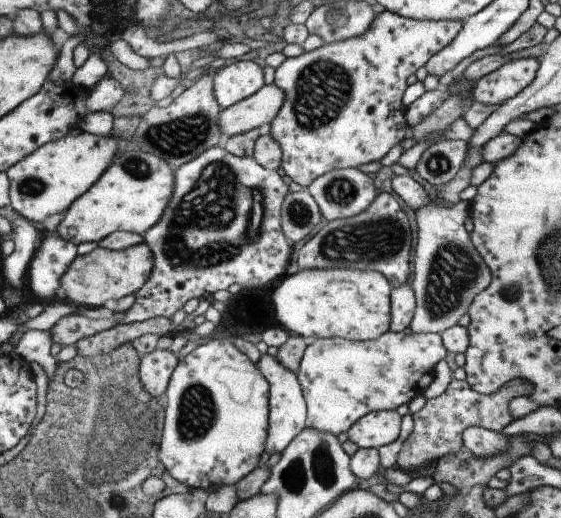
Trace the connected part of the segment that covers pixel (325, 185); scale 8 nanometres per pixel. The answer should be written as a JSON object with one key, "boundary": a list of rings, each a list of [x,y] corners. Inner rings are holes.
{"boundary":[[[343,168],[324,173],[306,186],[306,190],[316,202],[324,220],[344,219],[360,214],[376,198],[376,189],[372,179],[356,168]]]}

